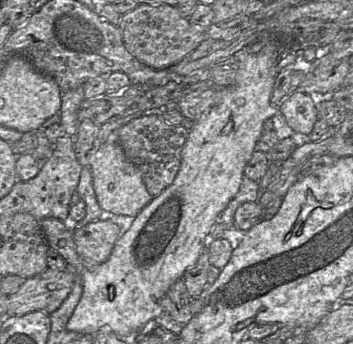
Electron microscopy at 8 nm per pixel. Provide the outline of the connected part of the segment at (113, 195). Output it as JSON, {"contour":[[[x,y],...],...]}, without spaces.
{"contour":[[[119,142],[102,143],[91,157],[89,169],[97,202],[105,212],[135,217],[152,199],[140,171],[127,159]]]}

